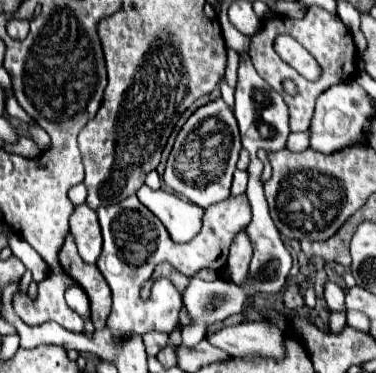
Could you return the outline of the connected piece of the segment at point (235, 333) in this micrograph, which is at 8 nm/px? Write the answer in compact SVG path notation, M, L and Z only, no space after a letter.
M243 321L207 335L207 341L233 357L285 357L285 331L269 321Z

